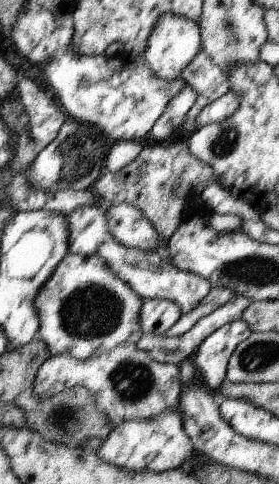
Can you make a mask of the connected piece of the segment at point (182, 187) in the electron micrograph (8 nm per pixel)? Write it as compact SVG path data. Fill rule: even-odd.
M184 138L174 145L156 144L143 147L136 161L116 173L107 171L106 175L102 175L94 183L96 195L100 200L110 201L116 205L127 203L140 206L141 211L158 231L158 237L168 241L178 229L178 225L182 223L184 202L192 187L206 189L211 183L221 183L221 177L208 163L200 161L198 157L190 153L190 145L186 142L186 138Z

